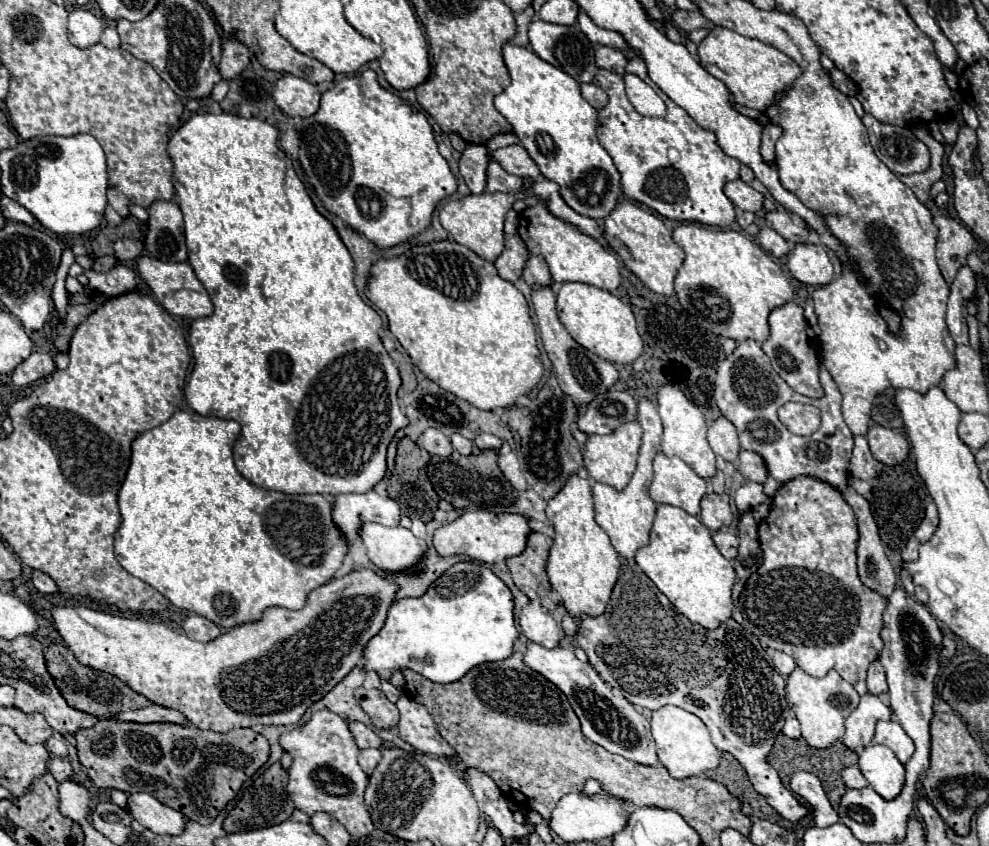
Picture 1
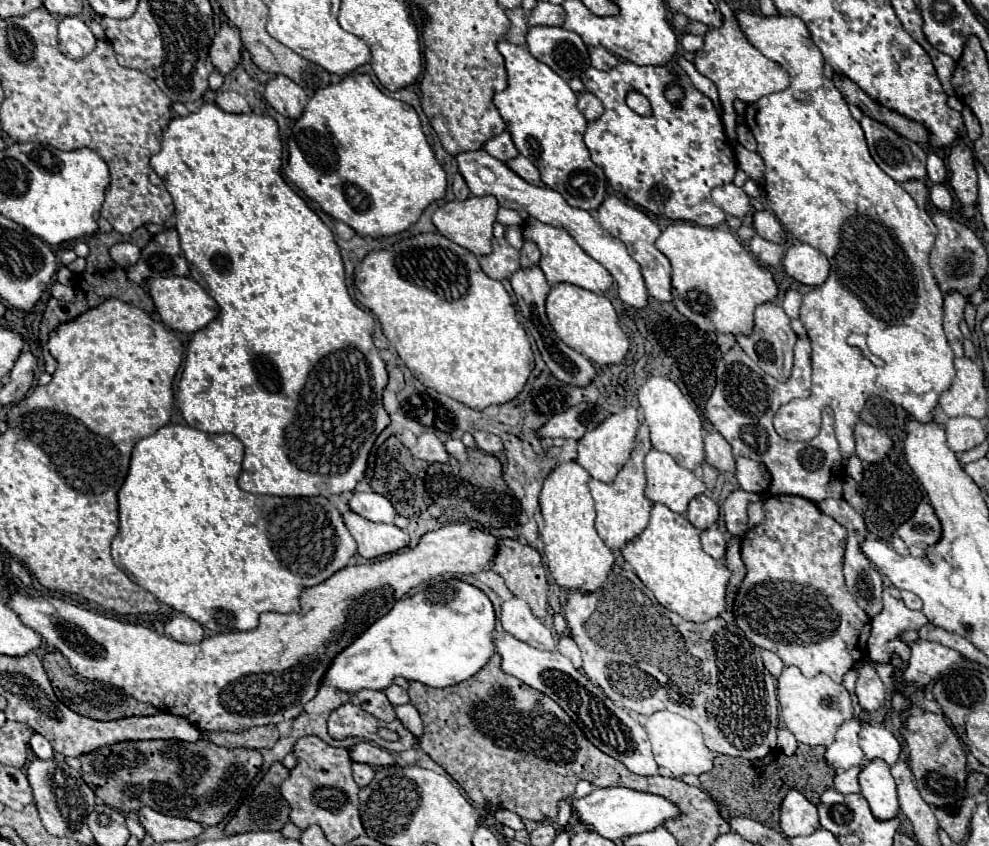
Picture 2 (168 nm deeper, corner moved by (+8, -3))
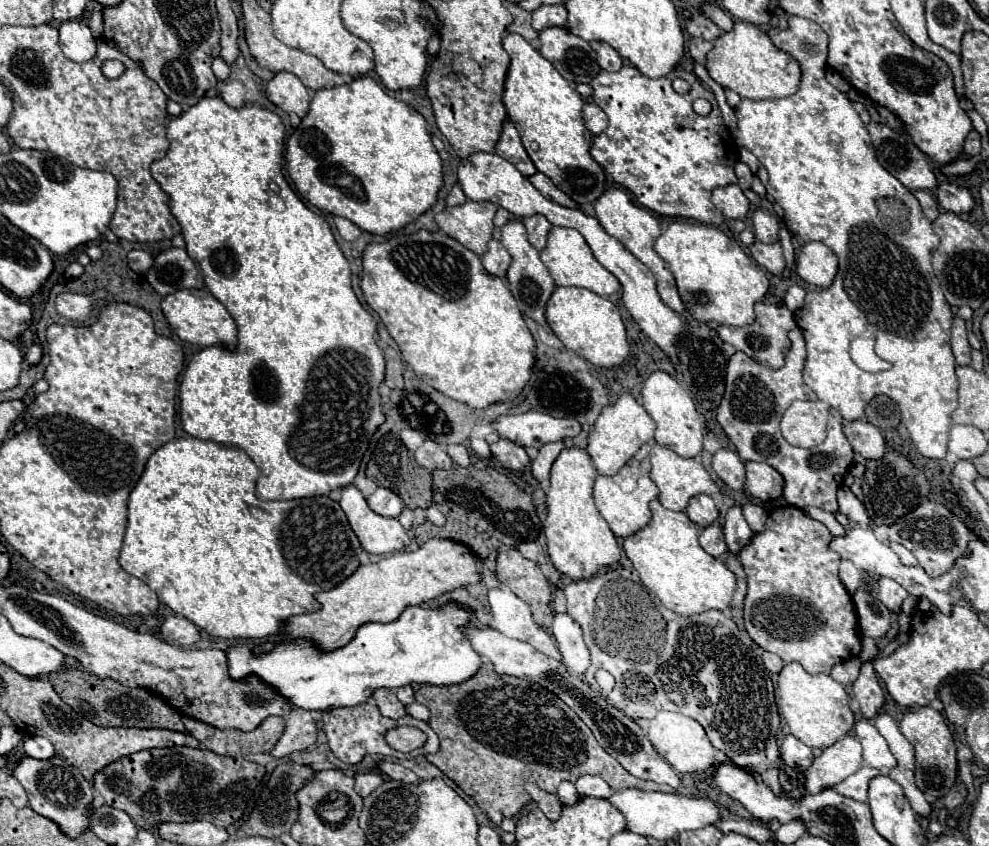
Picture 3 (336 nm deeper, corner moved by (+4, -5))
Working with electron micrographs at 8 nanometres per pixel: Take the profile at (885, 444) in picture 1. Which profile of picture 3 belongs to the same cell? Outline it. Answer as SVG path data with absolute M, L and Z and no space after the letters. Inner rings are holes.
M866 419L844 421L844 435L852 445L854 453L862 455L864 459L880 459L884 455L884 437Z

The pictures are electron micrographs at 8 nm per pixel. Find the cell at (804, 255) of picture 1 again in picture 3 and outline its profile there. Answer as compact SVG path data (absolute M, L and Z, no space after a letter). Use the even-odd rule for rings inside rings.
M812 241L798 253L798 275L818 287L830 287L838 269L838 257L824 243Z

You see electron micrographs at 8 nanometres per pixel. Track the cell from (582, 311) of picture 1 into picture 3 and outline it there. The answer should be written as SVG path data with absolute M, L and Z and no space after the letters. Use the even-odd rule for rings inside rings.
M556 287L546 305L546 323L550 325L554 335L566 345L566 349L578 353L596 367L620 365L630 353L620 311L612 301L588 289Z

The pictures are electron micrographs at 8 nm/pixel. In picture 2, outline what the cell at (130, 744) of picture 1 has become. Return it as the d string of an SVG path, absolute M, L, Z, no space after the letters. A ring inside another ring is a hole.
M148 739L148 741L124 741L108 747L100 747L88 755L78 757L82 763L82 779L106 805L120 809L124 813L134 813L142 805L152 807L164 815L192 819L200 825L220 823L232 807L238 803L242 791L256 777L262 767L262 755L256 749L226 749L214 745L208 739L198 739L196 743L184 743L178 739Z

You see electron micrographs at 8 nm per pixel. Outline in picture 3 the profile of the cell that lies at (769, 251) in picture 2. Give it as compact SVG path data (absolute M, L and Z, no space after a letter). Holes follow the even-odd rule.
M756 241L750 245L750 255L752 259L768 269L772 275L780 275L782 269L784 269L784 257L782 257L782 245L780 243L762 243L762 241Z

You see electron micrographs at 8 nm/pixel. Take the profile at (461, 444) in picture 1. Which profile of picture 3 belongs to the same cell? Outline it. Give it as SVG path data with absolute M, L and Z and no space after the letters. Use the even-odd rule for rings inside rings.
M448 445L448 455L454 463L462 465L462 467L468 467L470 459L468 459L468 449L464 445Z

